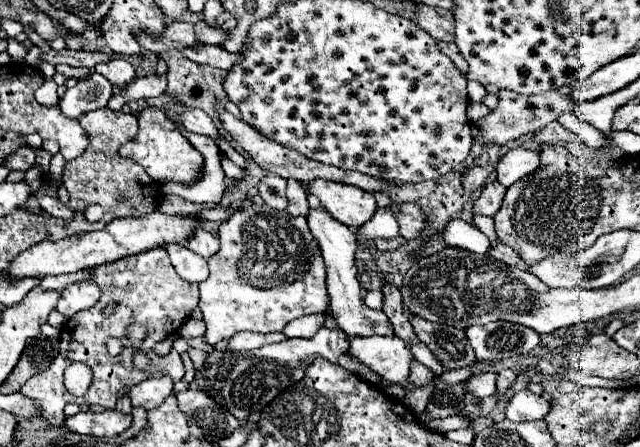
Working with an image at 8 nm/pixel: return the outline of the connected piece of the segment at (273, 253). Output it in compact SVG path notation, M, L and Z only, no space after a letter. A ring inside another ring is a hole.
M253 206L235 212L219 226L219 242L219 252L209 258L211 274L199 284L199 308L211 346L241 330L281 332L295 318L327 312L325 266L303 216L293 218L269 206Z

